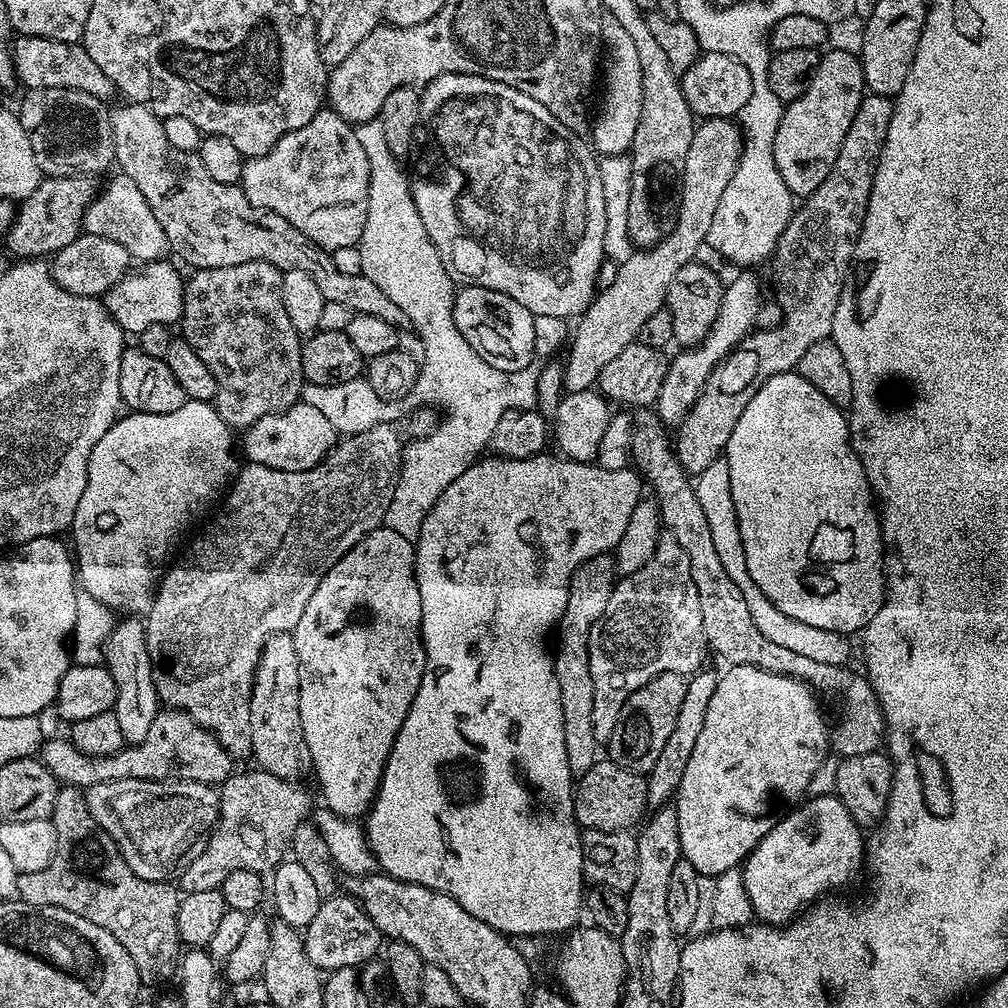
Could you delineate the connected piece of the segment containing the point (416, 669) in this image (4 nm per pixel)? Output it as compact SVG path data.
M381 526L358 541L322 577L314 590L314 594L310 594L310 600L306 602L306 608L302 610L302 618L298 618L298 626L291 631L294 638L294 650L298 654L298 666L300 667L300 717L302 718L302 730L306 738L306 746L310 746L314 777L316 776L317 782L320 783L320 792L324 795L323 803L336 816L344 817L349 821L355 821L357 818L363 817L368 809L372 807L372 801L375 800L376 792L380 789L380 779L384 773L388 755L394 746L397 734L400 733L402 722L418 694L420 683L424 677L426 661L424 659L424 637L420 635L421 622L422 598L416 585L413 541L402 538L402 534L398 534L386 526Z

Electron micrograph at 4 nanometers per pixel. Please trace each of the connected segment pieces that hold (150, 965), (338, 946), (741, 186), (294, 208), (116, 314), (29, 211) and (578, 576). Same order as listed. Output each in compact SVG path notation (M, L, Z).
M57 787L50 819L56 831L56 856L42 870L19 873L16 877L16 896L30 906L54 906L70 910L70 914L78 914L78 918L86 918L86 922L94 922L94 926L110 930L110 934L122 942L122 950L130 954L141 985L164 984L171 976L173 979L177 975L182 955L178 934L178 910L182 896L177 885L163 880L147 880L134 874L134 870L125 862L120 848L106 834L106 830L94 822L88 809L85 789Z
M335 894L325 899L318 914L314 914L314 922L303 929L302 935L306 958L310 958L310 962L314 962L314 966L321 970L359 969L360 964L374 959L376 951L377 956L381 951L382 937L378 926L370 922L370 914L366 914L364 907L347 894Z
M760 148L746 149L748 156L740 153L734 178L730 178L726 186L728 192L722 190L724 204L718 202L718 210L714 210L714 222L710 222L707 239L718 255L725 256L732 264L744 264L740 266L760 264L763 260L765 263L771 257L794 211L793 194L774 166L774 154L768 156L768 148L764 148L764 152L760 152Z
M331 110L316 112L306 126L287 132L266 154L251 157L240 175L240 184L255 208L286 218L290 226L302 230L302 234L320 248L331 250L359 245L367 220L370 162L366 150L362 150L362 142L358 142L356 128L338 113Z
M161 258L133 267L125 272L110 291L103 297L102 303L108 310L108 315L124 329L125 333L138 334L146 330L146 326L155 324L175 325L184 314L184 286L176 268L167 264L167 259Z
M49 176L41 179L40 185L19 205L18 215L13 219L6 237L7 251L16 258L48 258L61 252L70 242L74 242L82 234L84 215L98 195L97 177L91 176Z
M605 554L595 556L570 578L566 610L562 610L560 619L554 629L554 667L558 678L558 690L562 694L562 730L566 742L566 762L573 777L579 778L594 766L598 759L598 741L594 738L594 686L588 669L588 635L592 624L602 618L606 602L614 587L615 569L613 557Z

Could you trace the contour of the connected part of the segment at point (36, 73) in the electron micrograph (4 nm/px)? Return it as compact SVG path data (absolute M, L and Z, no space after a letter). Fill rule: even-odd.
M37 36L17 37L13 43L17 79L27 89L65 88L90 94L105 102L111 101L114 89L110 78L98 70L98 64L80 44L67 44Z

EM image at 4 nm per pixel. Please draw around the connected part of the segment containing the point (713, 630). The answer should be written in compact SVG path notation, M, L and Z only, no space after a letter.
M648 408L635 409L632 421L633 465L641 475L646 476L647 481L649 478L656 492L654 496L661 523L687 555L691 581L698 590L704 639L709 649L713 649L729 667L752 665L767 673L801 680L819 693L838 694L842 699L843 714L838 724L833 725L830 734L833 753L836 752L843 758L877 751L883 745L886 729L880 714L880 704L867 677L863 673L854 674L847 665L813 661L794 650L784 649L758 630L750 615L750 608L742 597L742 590L726 574L725 567L719 561L718 550L714 547L710 526L707 525L702 506L698 503L695 487L676 456L669 433L667 436L664 430L665 425Z

